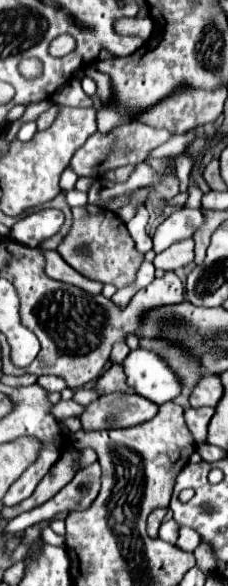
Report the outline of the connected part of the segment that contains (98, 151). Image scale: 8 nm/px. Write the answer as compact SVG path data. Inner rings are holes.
M141 121L117 127L109 135L93 133L87 139L87 143L73 155L69 167L77 175L81 175L81 177L101 177L109 169L123 167L123 165L129 165L129 163L141 163L141 161L145 161L151 149L167 143L171 137L173 137L171 131L167 131L167 129L153 129L153 127L149 127L149 125L141 123Z

